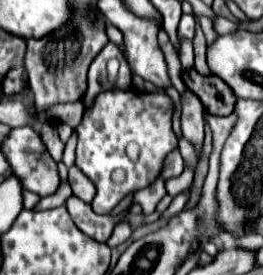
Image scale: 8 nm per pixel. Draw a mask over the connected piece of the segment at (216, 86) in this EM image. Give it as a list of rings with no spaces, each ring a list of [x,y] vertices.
[[[192,69],[190,73],[182,73],[182,79],[188,85],[188,89],[200,97],[204,109],[210,115],[230,115],[234,111],[236,95],[220,77],[204,77],[196,73],[196,69]]]

